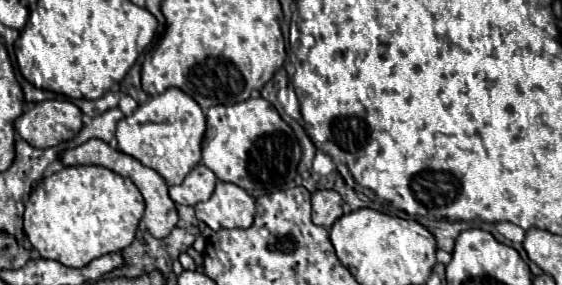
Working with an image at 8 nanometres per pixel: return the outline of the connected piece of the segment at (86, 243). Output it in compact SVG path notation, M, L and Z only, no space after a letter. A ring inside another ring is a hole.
M75 165L39 181L25 203L23 229L43 259L85 267L101 255L123 251L135 239L143 211L143 197L131 179L107 167Z

